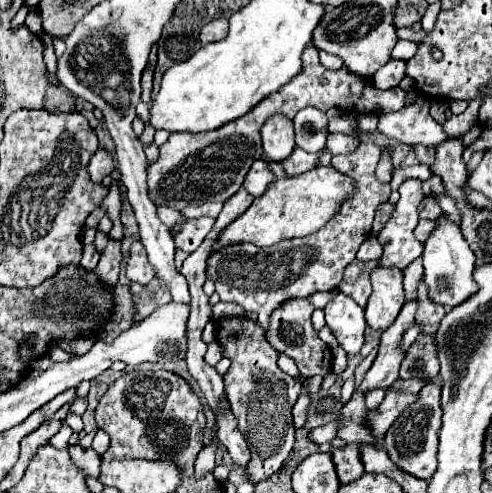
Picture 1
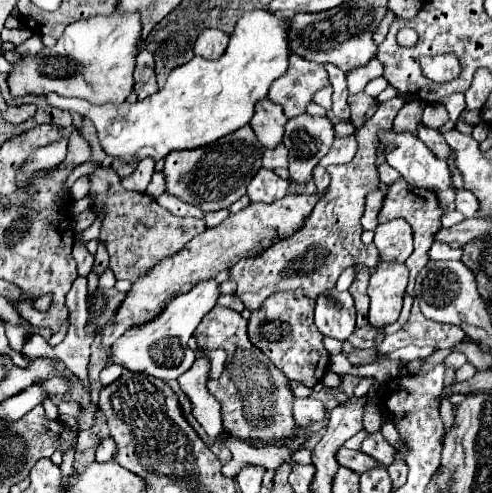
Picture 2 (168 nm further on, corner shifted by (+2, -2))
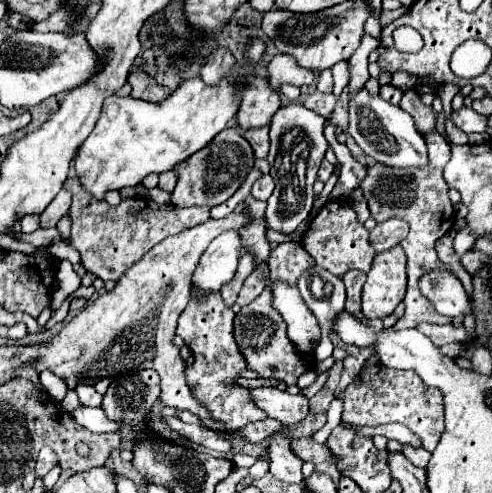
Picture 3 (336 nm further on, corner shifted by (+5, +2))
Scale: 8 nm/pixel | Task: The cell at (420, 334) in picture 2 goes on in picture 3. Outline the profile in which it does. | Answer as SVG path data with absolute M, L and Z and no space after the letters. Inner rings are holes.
M436 129L426 133L424 139L428 145L428 165L398 169L398 167L386 167L382 163L376 163L372 167L366 167L366 177L360 183L360 189L364 191L364 199L368 201L368 209L376 221L400 217L400 219L408 221L408 225L410 225L408 237L400 243L408 257L408 291L404 297L406 311L394 325L400 329L410 329L410 327L416 327L418 323L444 325L444 323L452 321L450 317L436 313L434 305L418 289L418 279L424 273L434 271L436 267L454 273L448 265L444 265L438 259L436 249L434 249L436 239L440 239L454 227L454 207L448 199L448 185L444 183L444 177L442 177L442 169L450 159L450 145L444 141L444 137Z

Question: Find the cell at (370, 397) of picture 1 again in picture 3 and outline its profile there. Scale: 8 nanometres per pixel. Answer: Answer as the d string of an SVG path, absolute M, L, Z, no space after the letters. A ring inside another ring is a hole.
M404 445L404 455L406 455L416 467L422 467L422 469L426 469L426 465L428 465L428 461L430 461L430 457L432 457L430 451L426 451L426 449L414 449L414 447L408 447L408 445Z

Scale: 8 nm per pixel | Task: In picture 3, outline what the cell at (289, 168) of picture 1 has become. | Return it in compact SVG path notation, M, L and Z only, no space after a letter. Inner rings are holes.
M258 127L258 129L248 129L244 131L244 139L252 145L254 149L254 155L258 159L264 159L268 155L268 127Z

